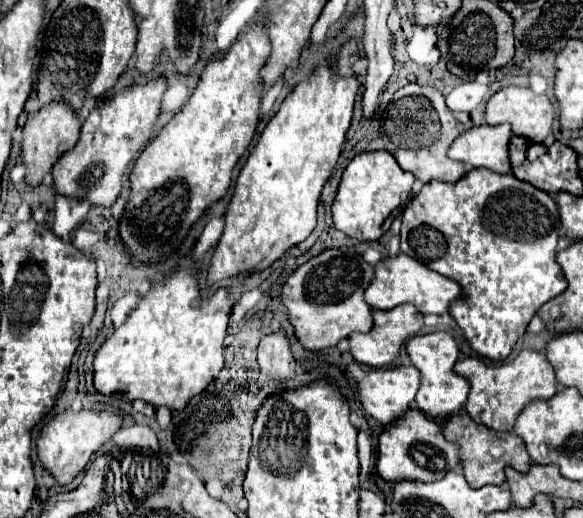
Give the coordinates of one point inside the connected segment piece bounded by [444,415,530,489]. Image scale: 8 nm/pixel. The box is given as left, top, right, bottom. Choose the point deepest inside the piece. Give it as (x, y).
(485, 454)

